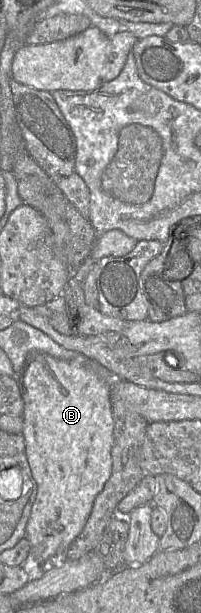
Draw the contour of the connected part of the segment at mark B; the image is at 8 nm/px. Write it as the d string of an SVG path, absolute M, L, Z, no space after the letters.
M32 351L19 370L16 373L17 383L20 389L20 394L24 402L24 410L22 414L23 430L22 435L25 439L25 453L28 459L28 463L31 469L32 477L36 482L37 494L36 499L32 505L31 514L27 522L26 538L29 540L31 547L36 546L33 553L33 563L25 562L25 568L32 574L38 574L48 566L40 566L37 560L47 559L50 557L52 563L58 563L59 560L64 559L64 552L70 546L70 544L77 538L82 532L88 517L91 513L94 500L96 496L102 491L105 483L111 475L112 469L112 457L111 449L113 445L113 432L114 432L114 420L112 415L111 401L110 401L110 384L99 378L95 372L86 366L87 361L68 361L54 358L53 356L41 352Z

